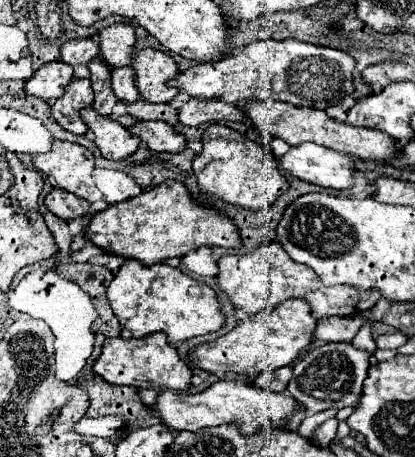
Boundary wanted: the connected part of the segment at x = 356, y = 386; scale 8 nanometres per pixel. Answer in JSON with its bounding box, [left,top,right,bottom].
[288,343,370,413]

